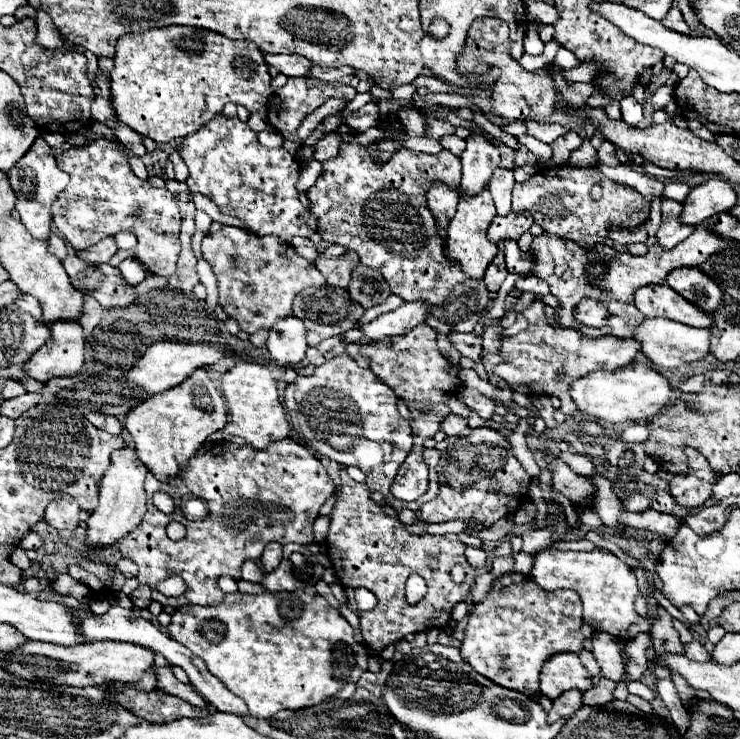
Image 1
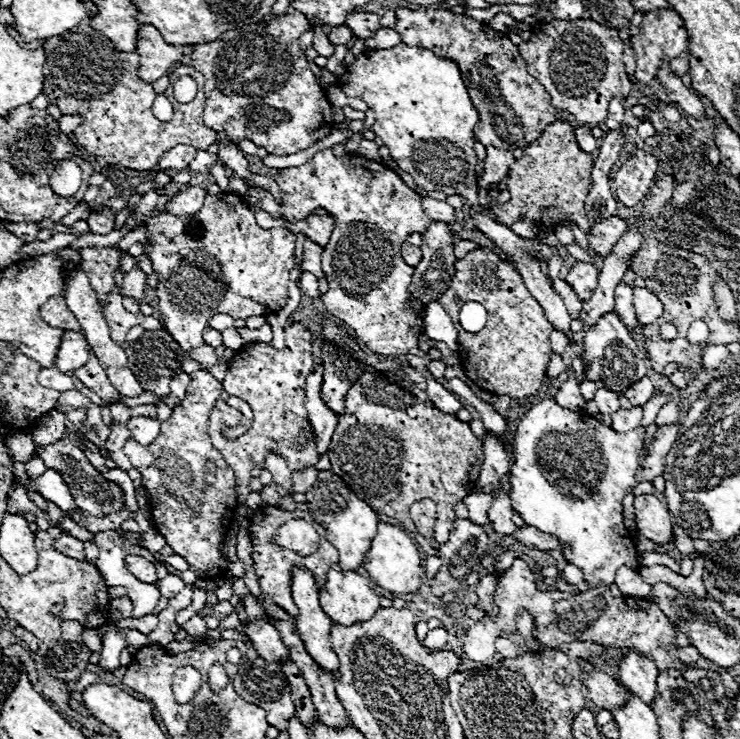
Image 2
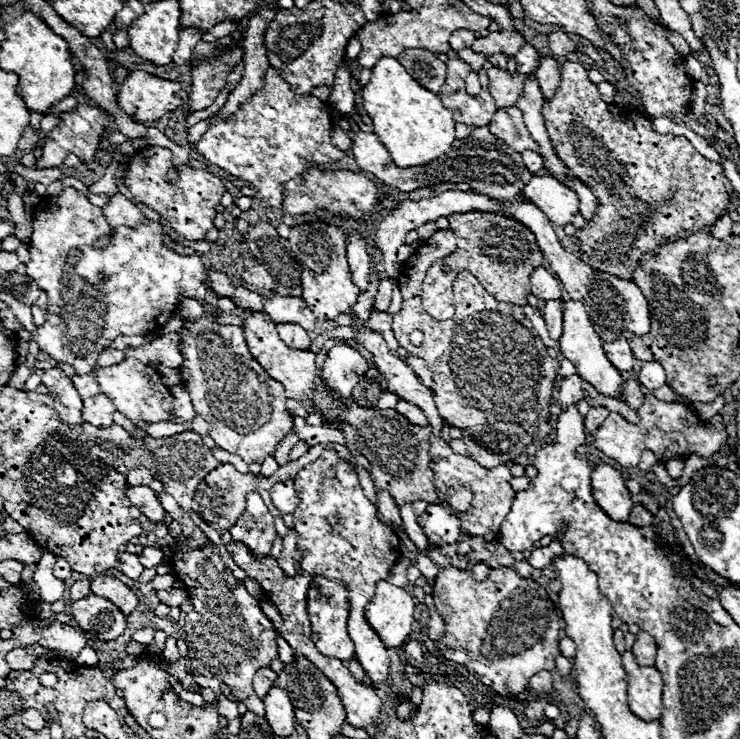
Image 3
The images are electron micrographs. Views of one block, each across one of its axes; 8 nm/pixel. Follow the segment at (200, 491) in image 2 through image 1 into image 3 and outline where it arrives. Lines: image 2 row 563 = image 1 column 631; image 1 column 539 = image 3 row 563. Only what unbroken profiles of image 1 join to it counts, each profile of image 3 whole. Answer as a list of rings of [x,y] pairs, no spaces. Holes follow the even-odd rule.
[[[216,546],[176,552],[170,560],[176,576],[184,582],[194,608],[182,626],[190,650],[188,660],[198,674],[218,678],[232,690],[238,702],[246,704],[258,718],[264,718],[264,704],[252,690],[252,676],[278,658],[278,630],[262,614],[258,600],[246,592],[242,580],[234,578],[226,568]]]

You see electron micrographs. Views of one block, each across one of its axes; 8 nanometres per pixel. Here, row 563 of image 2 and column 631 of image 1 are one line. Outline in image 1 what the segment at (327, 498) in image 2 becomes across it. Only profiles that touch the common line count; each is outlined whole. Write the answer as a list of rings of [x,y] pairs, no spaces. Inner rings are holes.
[[[534,300],[530,308],[522,312],[528,320],[528,328],[522,330],[516,336],[504,338],[504,348],[500,354],[504,356],[502,362],[494,368],[494,374],[502,378],[510,390],[520,392],[528,398],[536,398],[540,394],[556,396],[562,402],[562,410],[566,416],[572,416],[578,412],[574,400],[570,398],[570,382],[584,378],[586,374],[594,370],[618,370],[634,362],[634,358],[640,354],[640,342],[638,340],[624,340],[616,338],[612,334],[590,338],[580,334],[574,328],[552,328],[546,322],[544,314],[544,302]],[[558,370],[564,370],[564,378],[558,380]]]

